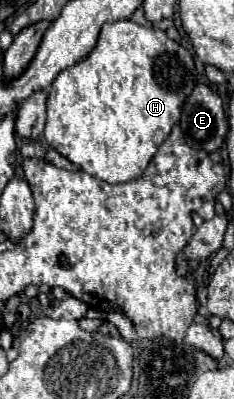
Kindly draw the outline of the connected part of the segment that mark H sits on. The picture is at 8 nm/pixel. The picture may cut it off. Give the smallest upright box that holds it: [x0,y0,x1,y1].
[44,20,196,184]

